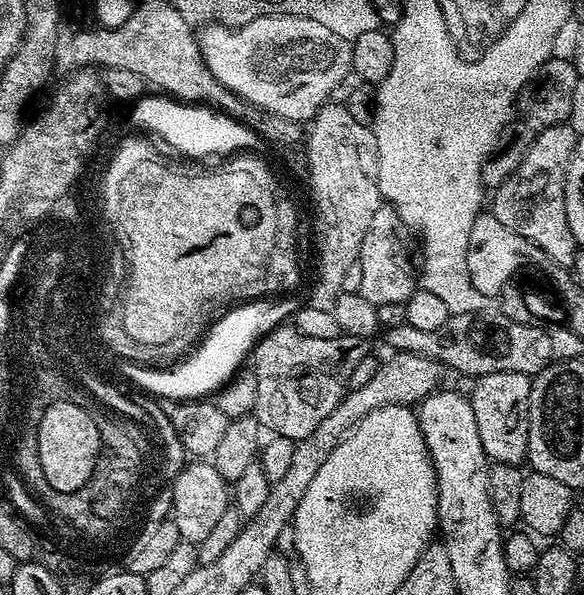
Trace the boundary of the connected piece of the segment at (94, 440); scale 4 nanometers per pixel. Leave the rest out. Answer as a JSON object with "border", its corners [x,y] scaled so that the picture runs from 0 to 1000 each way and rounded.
{"border":[[[115,676],[89,684],[89,691],[75,697],[67,729],[68,766],[82,790],[84,808],[96,810],[103,818],[125,815],[130,824],[140,822],[161,795],[171,758],[168,716],[158,706],[152,686],[118,681]]]}

